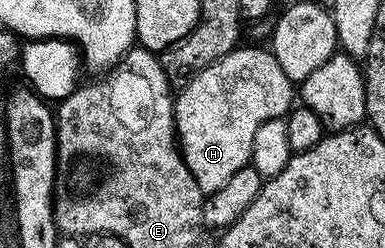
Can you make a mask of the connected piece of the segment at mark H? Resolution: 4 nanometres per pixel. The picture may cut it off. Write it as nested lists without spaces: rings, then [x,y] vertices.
[[[246,44],[230,50],[220,62],[193,76],[191,83],[178,91],[175,132],[179,149],[204,195],[217,192],[237,168],[250,163],[257,128],[261,128],[265,120],[284,117],[296,98],[296,87],[291,78],[281,72],[281,64],[277,64],[270,49]]]

